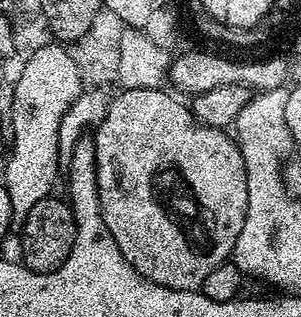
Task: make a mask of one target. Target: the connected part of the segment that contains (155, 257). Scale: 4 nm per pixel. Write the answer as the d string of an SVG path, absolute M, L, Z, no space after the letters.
M165 89L125 90L113 95L107 108L107 114L93 131L94 155L96 156L96 176L98 177L98 195L100 196L100 212L104 224L108 224L108 232L112 232L112 240L120 248L124 260L140 272L148 280L173 290L201 291L204 279L212 268L227 261L231 257L237 236L245 224L245 212L248 208L248 185L245 180L244 157L238 150L238 143L225 129L216 126L206 126L194 116L189 105L177 102Z

